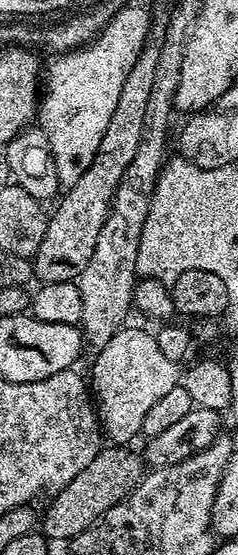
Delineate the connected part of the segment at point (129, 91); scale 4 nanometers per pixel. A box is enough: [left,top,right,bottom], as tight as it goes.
[33,43,159,282]

